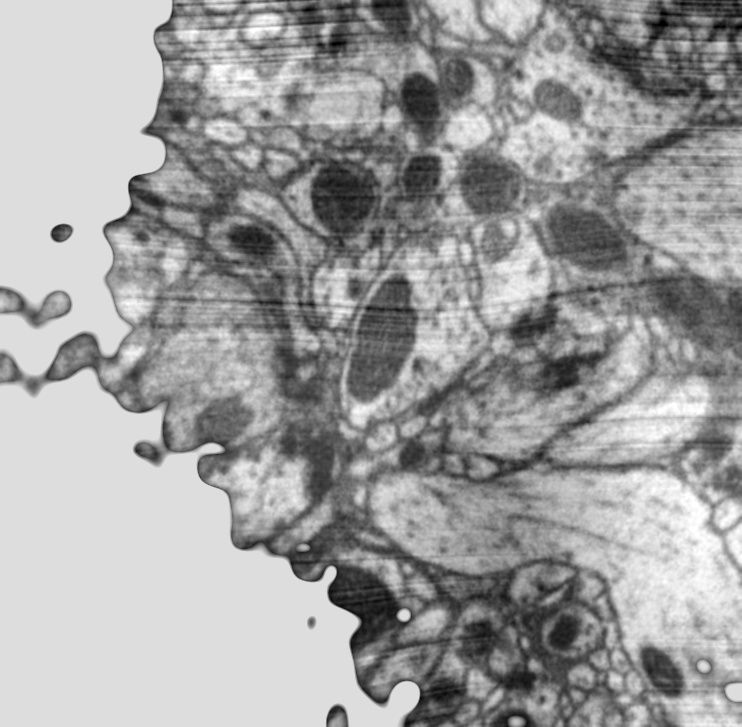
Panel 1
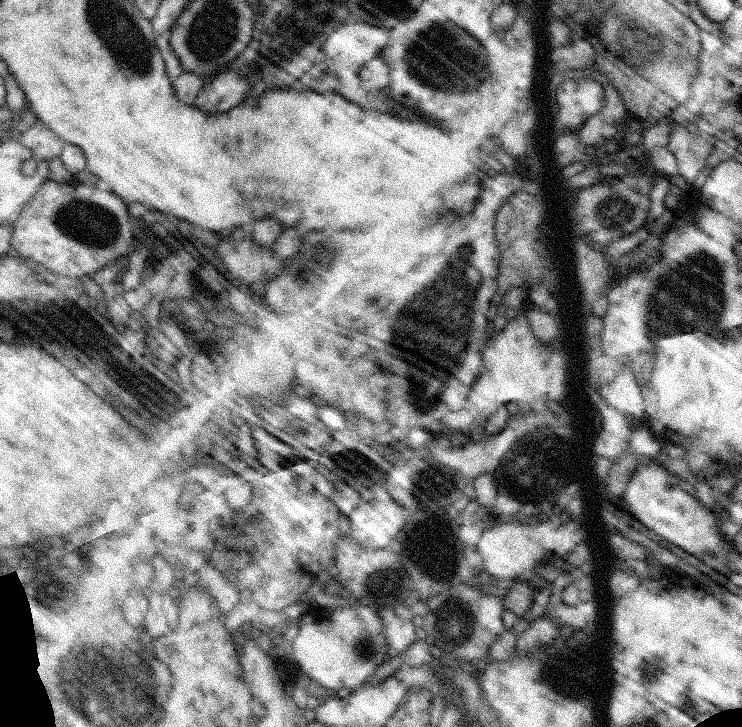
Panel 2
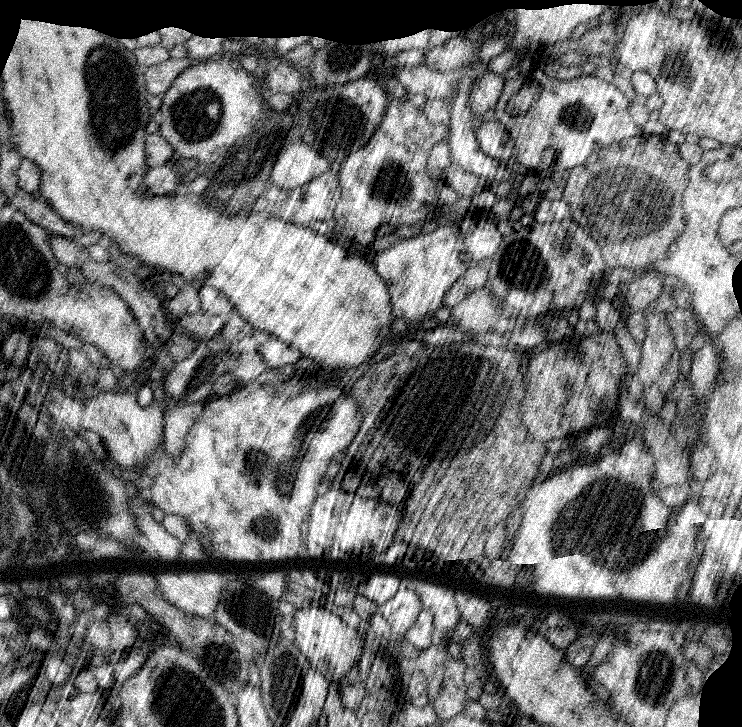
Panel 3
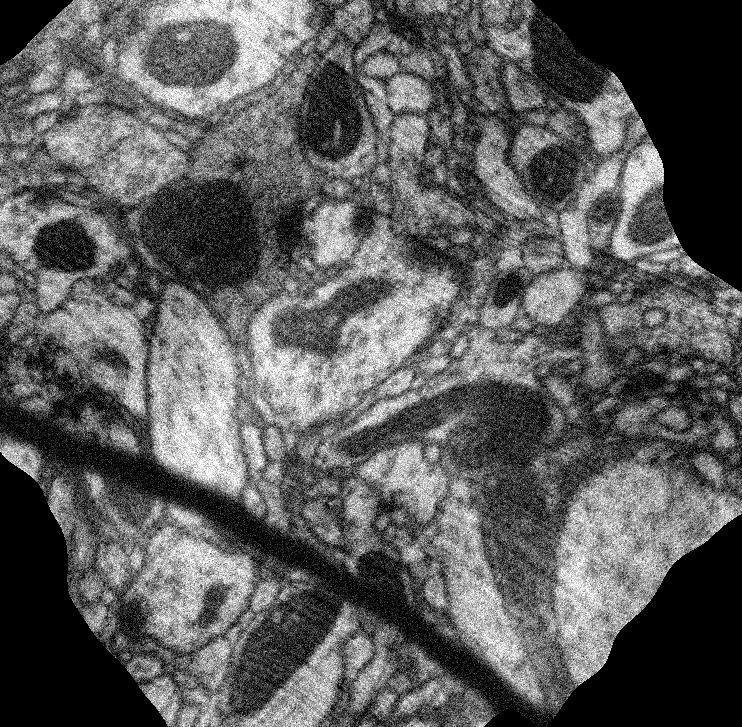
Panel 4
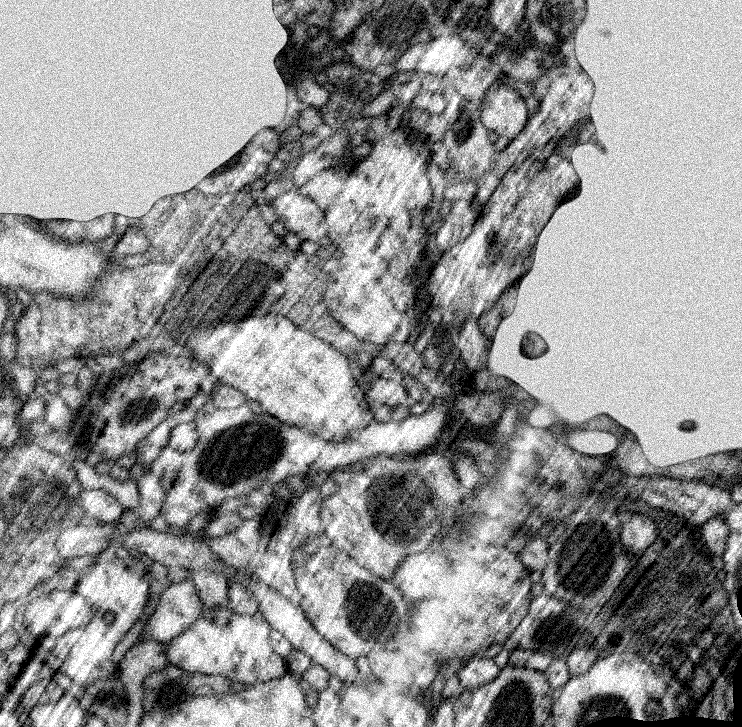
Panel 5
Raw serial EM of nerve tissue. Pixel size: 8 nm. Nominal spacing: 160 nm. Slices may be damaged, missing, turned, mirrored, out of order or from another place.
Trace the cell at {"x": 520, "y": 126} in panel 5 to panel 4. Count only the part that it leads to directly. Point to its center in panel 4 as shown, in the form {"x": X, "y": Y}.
{"x": 551, "y": 297}

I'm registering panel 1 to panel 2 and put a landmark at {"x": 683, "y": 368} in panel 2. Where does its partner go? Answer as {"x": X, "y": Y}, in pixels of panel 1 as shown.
{"x": 125, "y": 268}

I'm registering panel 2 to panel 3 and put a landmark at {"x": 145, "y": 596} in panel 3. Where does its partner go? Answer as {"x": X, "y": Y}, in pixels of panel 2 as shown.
{"x": 313, "y": 543}

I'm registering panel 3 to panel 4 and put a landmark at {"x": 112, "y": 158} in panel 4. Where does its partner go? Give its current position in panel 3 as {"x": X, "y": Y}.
{"x": 563, "y": 394}

